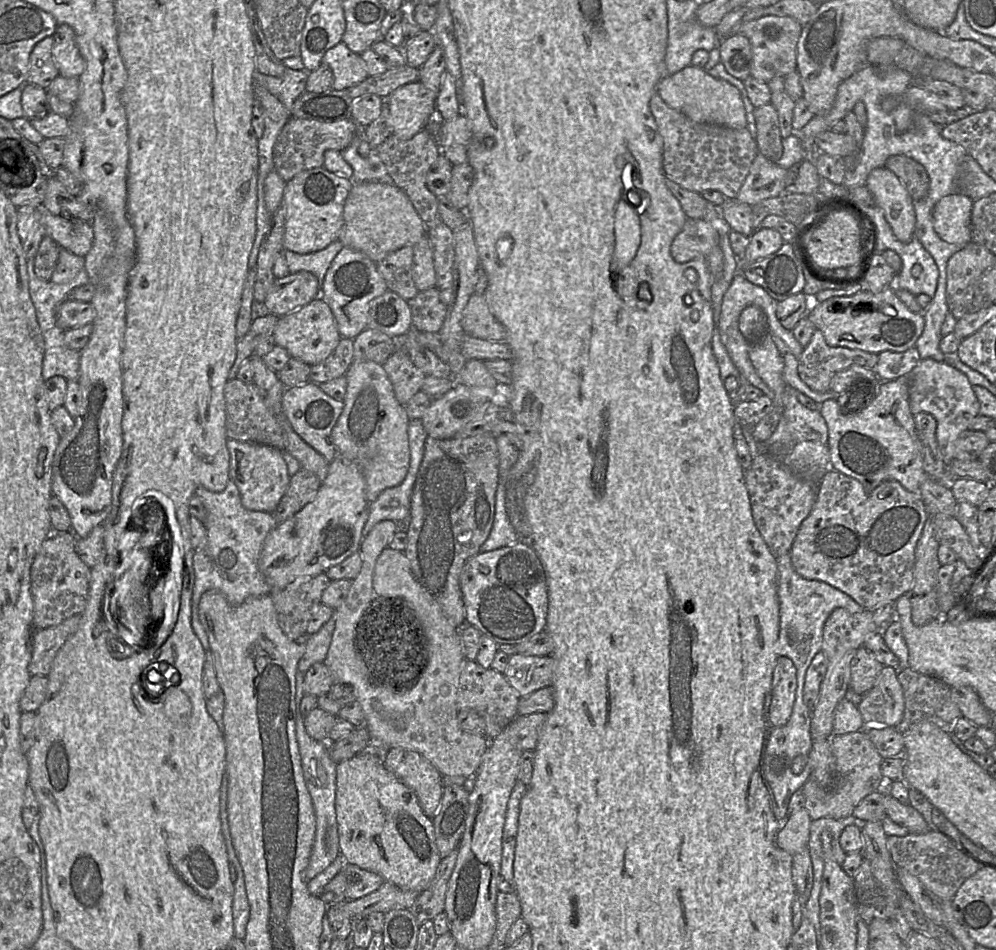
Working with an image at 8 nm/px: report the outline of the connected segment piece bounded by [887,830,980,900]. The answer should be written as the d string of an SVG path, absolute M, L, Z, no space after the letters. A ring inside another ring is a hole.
M930 830L919 835L908 833L905 836L888 836L887 847L893 866L903 868L915 876L940 900L953 899L961 885L980 869L974 860L957 849L951 838L939 831Z

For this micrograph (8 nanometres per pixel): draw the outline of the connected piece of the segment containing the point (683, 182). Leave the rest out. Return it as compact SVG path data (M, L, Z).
M657 90L649 106L663 138L662 163L666 177L687 190L697 193L717 190L727 200L735 200L758 153L756 140L750 131L694 122L670 107Z

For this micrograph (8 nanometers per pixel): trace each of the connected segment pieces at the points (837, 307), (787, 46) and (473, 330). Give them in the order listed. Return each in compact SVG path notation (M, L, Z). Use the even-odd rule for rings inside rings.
M893 286L877 293L865 288L850 296L830 297L821 303L813 303L804 317L823 333L828 345L861 349L876 354L886 350L903 352L915 346L925 326L924 313L911 311L897 296Z
M764 15L741 24L733 34L745 36L751 45L752 62L750 73L754 78L767 83L774 77L784 77L797 70L797 44L802 25L788 16Z
M472 294L463 310L461 326L465 334L475 338L505 340L506 330L489 310L483 294Z

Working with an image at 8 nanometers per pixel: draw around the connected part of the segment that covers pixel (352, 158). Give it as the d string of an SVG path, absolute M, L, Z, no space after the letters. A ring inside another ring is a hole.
M360 133L352 140L352 142L343 150L342 155L345 161L352 167L354 182L382 182L393 184L393 180L389 175L385 164L376 151L370 152L363 157L358 152L361 140Z

